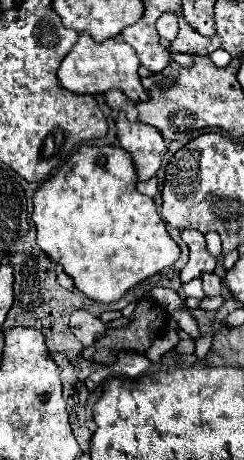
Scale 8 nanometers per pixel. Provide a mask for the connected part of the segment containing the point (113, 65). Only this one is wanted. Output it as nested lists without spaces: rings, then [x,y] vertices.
[[[82,31],[78,37],[78,43],[64,57],[58,69],[58,79],[68,91],[74,91],[74,93],[96,95],[96,93],[106,93],[110,89],[120,89],[132,101],[146,101],[148,91],[142,87],[138,67],[140,67],[140,61],[136,57],[136,51],[122,37],[114,37],[98,43],[98,41],[92,41],[90,33]]]

